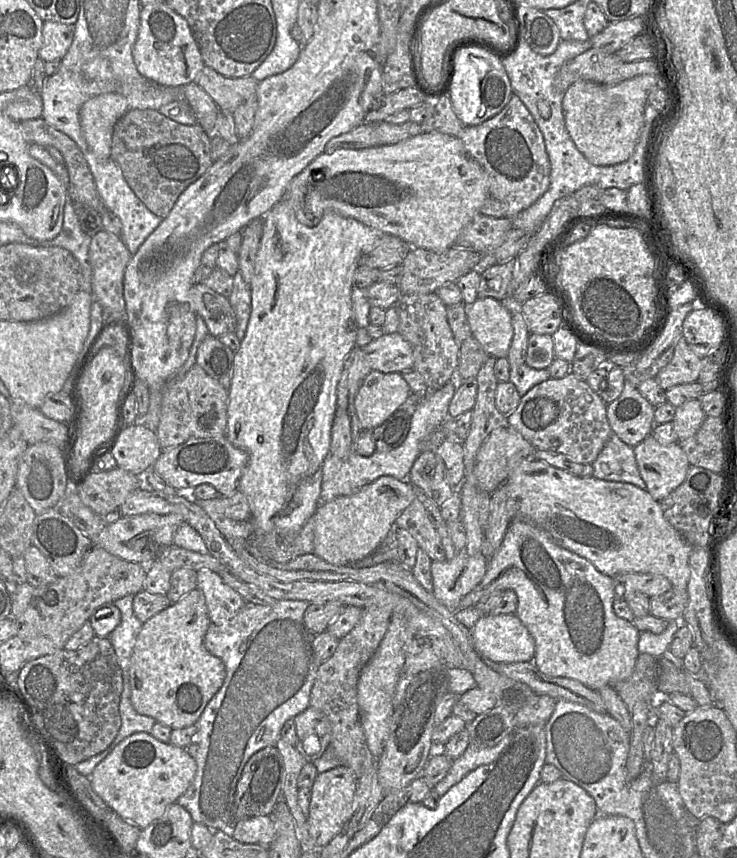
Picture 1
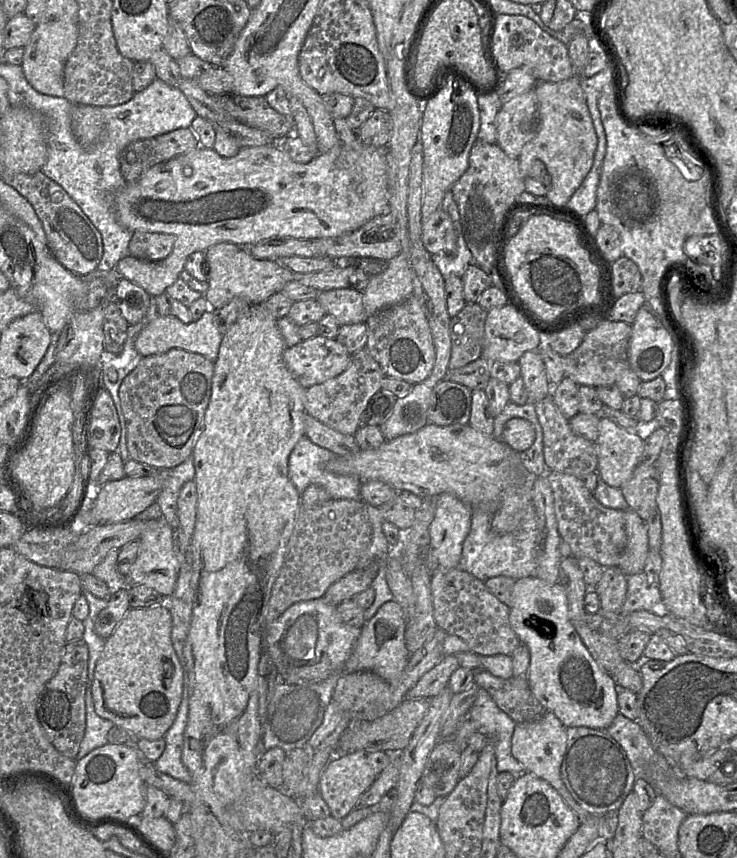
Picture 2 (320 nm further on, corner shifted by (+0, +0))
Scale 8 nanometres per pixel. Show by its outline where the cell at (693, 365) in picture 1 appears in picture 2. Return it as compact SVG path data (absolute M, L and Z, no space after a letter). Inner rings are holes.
M601 319L599 324L585 333L582 343L565 357L565 375L579 386L602 387L615 385L617 379L630 370L628 342L631 324Z

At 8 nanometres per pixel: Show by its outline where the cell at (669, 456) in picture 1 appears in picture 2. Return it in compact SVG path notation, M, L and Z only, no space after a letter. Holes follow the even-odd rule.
M601 418L597 449L598 477L608 486L621 489L632 477L644 449L639 435Z

